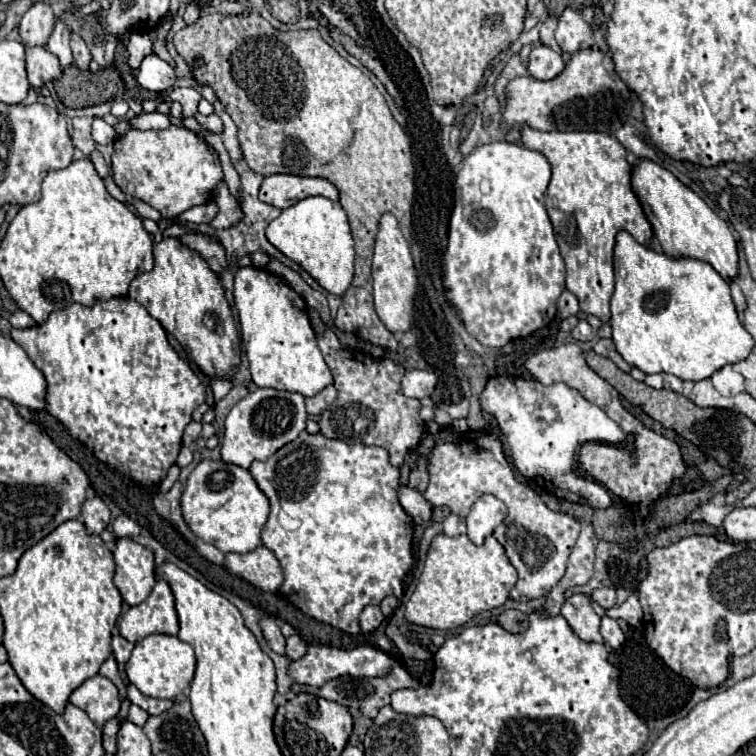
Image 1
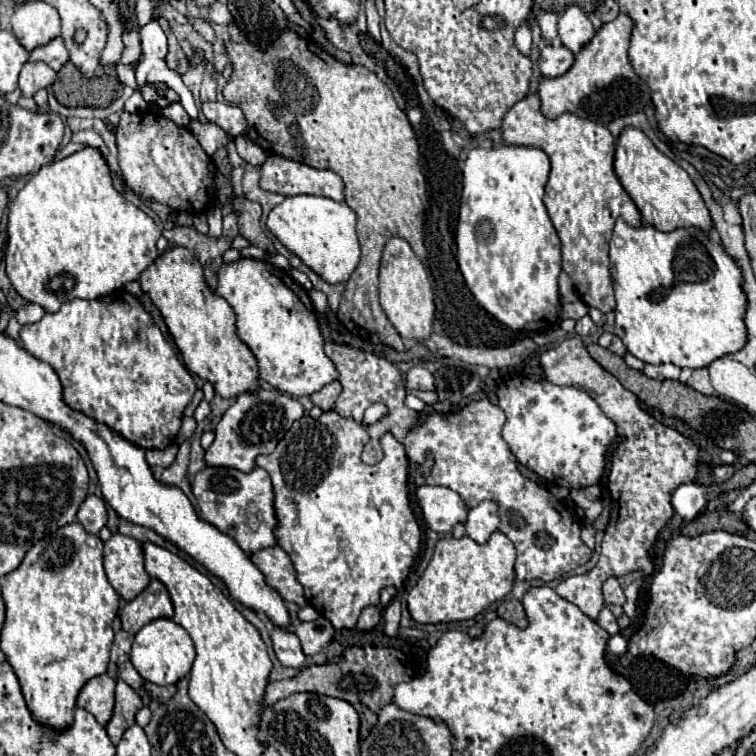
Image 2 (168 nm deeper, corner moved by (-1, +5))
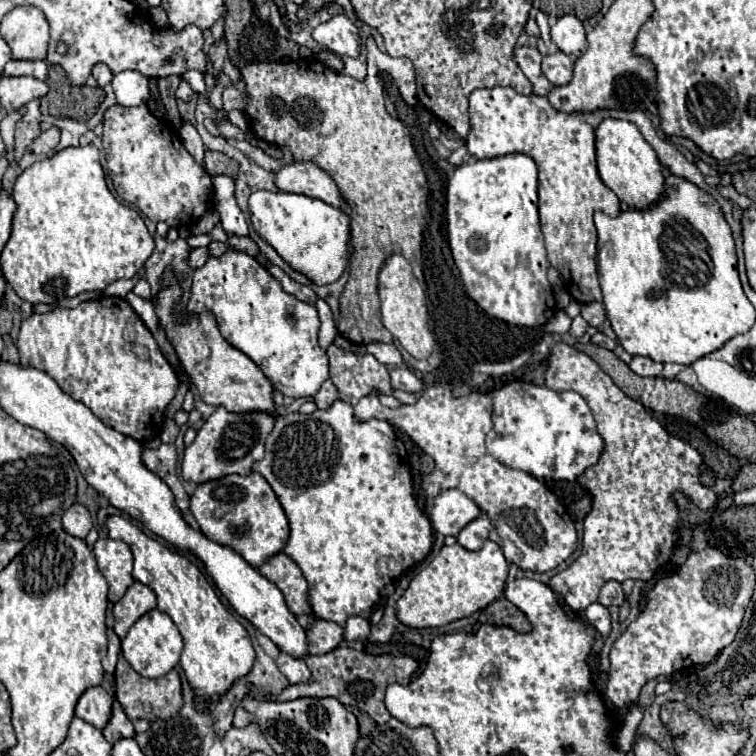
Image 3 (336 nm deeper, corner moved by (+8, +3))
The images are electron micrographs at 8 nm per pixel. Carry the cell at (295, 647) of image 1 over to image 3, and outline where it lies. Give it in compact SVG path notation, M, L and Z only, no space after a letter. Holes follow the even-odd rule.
M315 619L311 629L307 629L307 639L311 655L325 655L343 641L343 627L333 621Z

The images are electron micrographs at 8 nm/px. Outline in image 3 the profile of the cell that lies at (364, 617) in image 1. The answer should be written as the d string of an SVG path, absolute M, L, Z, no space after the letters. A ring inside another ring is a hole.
M349 617L345 625L347 641L365 641L369 637L369 621L363 617Z

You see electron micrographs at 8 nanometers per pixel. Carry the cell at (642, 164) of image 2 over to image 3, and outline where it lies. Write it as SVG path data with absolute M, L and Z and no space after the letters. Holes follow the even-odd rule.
M603 119L595 127L595 149L597 149L597 169L601 181L627 205L633 209L645 209L645 205L653 205L657 197L661 197L661 189L665 189L665 171L657 159L653 147L643 139L639 129L621 119Z

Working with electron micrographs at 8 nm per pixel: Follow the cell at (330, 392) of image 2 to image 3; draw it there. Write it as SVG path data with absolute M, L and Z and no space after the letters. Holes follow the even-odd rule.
M325 381L319 389L319 393L315 395L315 403L319 409L327 409L335 399L339 399L339 391L331 381Z

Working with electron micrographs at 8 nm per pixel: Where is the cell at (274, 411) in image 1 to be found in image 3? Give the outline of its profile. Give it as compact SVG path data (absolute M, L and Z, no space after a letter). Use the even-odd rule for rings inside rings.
M217 407L215 413L205 419L203 427L197 431L195 441L185 449L181 463L181 477L193 481L195 485L221 479L225 475L249 475L251 465L263 457L265 439L275 423L273 415L267 413L229 413L225 407Z

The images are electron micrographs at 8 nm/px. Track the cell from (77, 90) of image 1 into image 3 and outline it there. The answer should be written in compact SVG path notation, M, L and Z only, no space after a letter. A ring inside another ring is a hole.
M49 65L47 75L47 101L53 117L69 117L75 121L87 121L95 115L99 103L105 99L101 87L75 87L67 81L65 71L59 65Z

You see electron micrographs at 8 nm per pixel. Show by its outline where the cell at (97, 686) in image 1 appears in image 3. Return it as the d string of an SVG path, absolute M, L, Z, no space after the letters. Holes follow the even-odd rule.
M91 687L81 695L75 707L75 715L97 729L103 729L109 723L111 709L113 709L113 695L109 695L103 687Z

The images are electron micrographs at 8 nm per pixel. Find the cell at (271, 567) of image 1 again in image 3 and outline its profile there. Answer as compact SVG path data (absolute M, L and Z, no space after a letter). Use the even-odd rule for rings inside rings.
M277 553L265 565L259 567L259 573L265 575L269 581L273 581L283 591L287 607L295 615L311 613L311 603L307 595L309 593L307 579L303 579L301 569L291 557L287 557L285 553Z

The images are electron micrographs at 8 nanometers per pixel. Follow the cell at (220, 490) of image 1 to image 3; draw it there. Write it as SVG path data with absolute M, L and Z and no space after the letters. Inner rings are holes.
M251 473L247 477L243 475L227 475L215 481L207 481L197 487L197 491L191 497L191 513L197 519L203 535L219 545L225 545L239 553L253 569L259 569L265 561L269 561L273 555L281 553L287 539L289 539L289 521L287 515L277 501L277 495L273 493L271 485L261 477L259 473Z

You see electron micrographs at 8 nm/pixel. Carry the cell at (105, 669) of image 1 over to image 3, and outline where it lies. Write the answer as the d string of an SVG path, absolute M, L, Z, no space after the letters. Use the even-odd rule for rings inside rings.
M115 701L115 707L113 707L113 715L111 715L111 721L109 725L103 729L103 735L105 739L113 745L117 743L119 739L123 737L133 737L135 731L133 731L133 723L127 719L127 715L123 713L121 705Z

